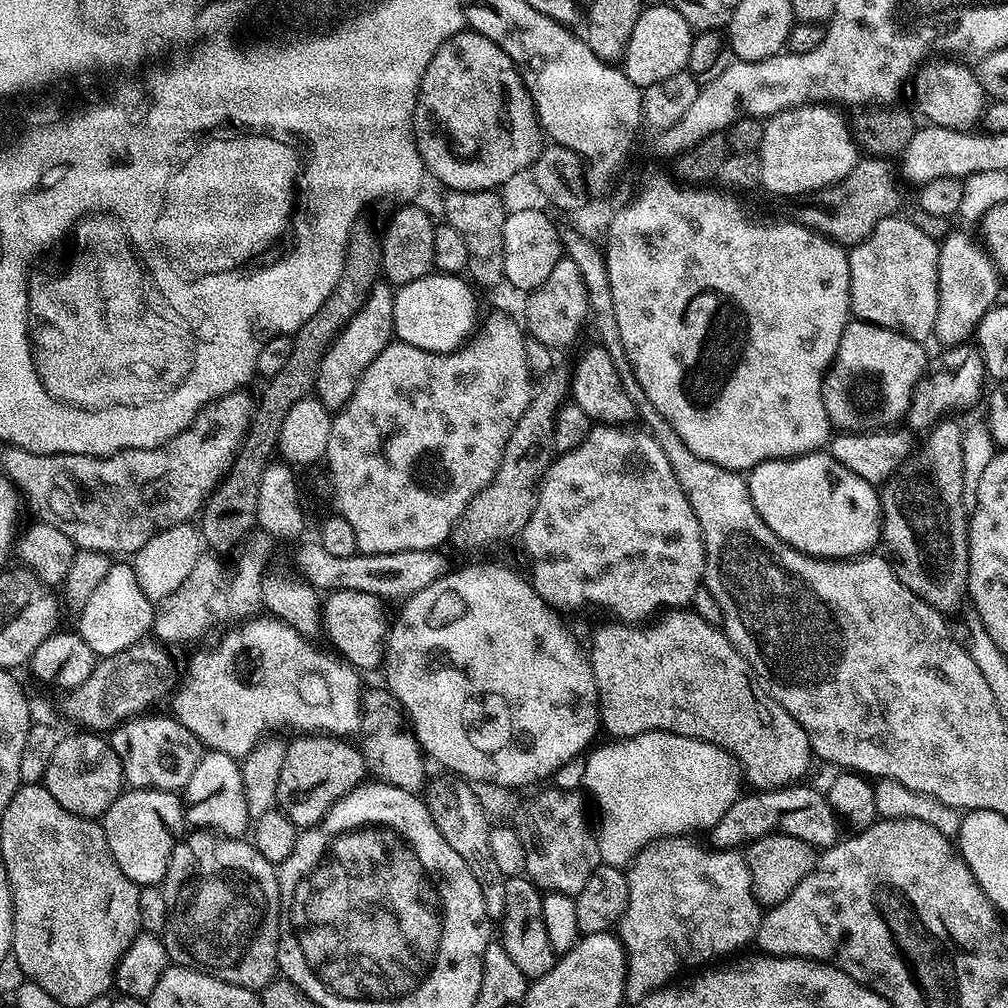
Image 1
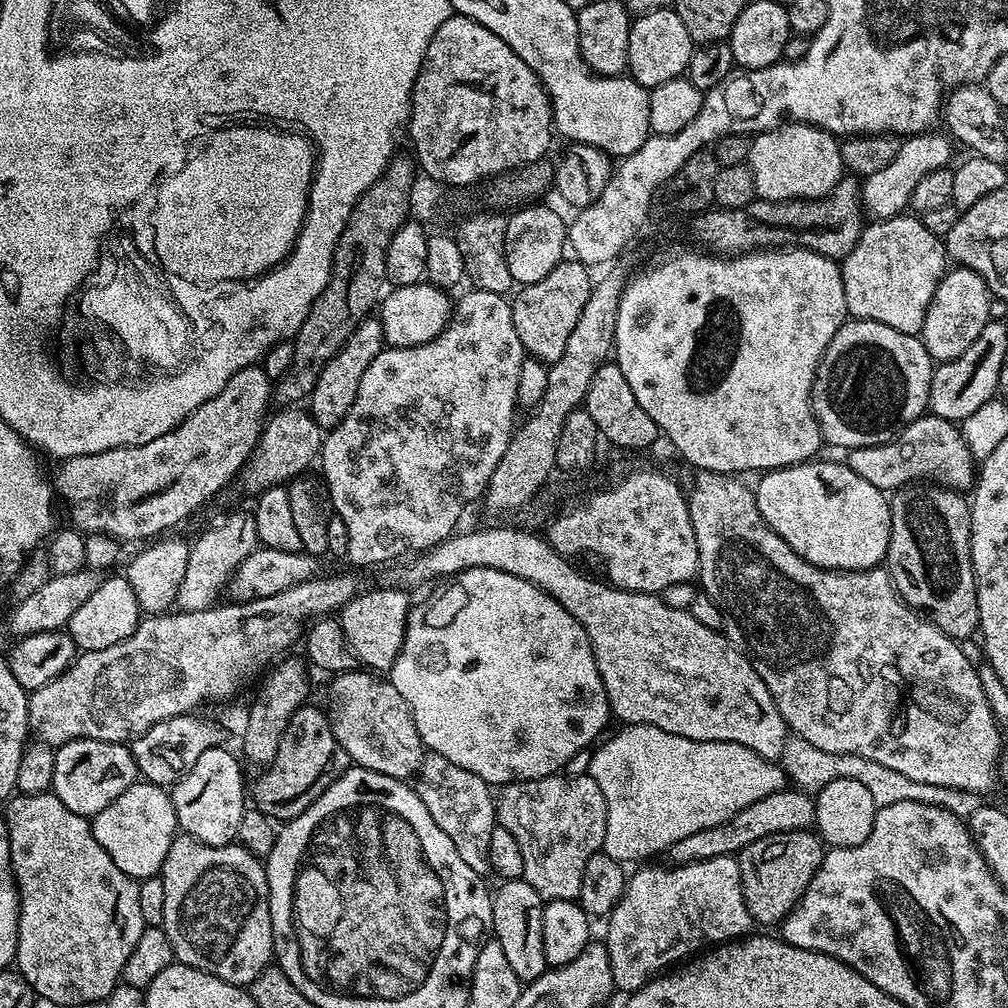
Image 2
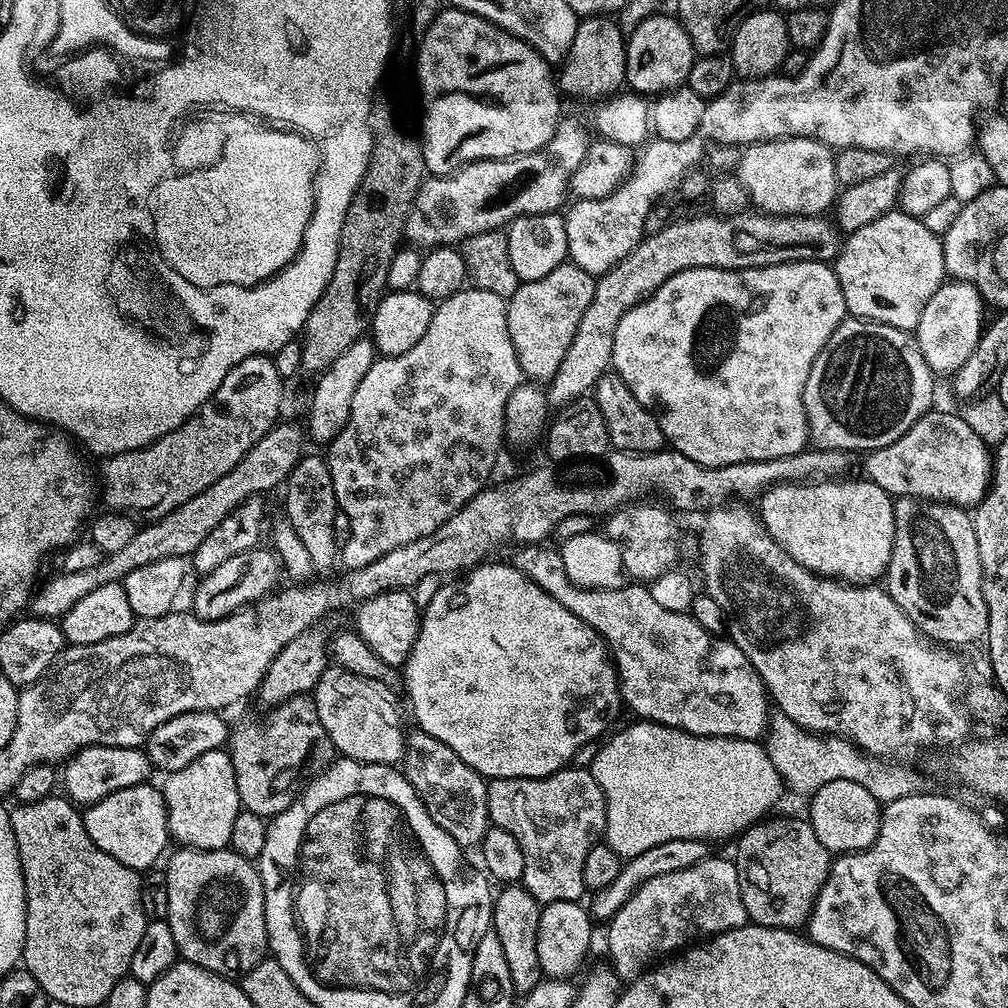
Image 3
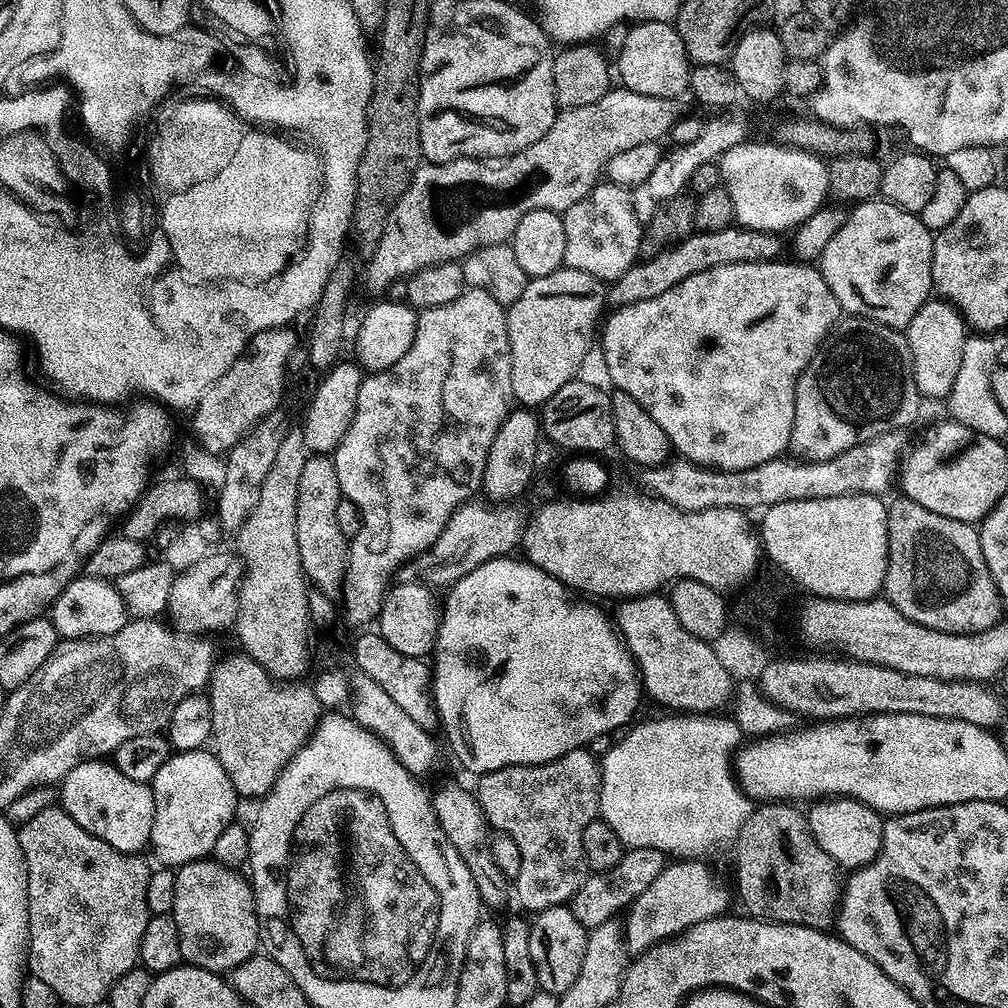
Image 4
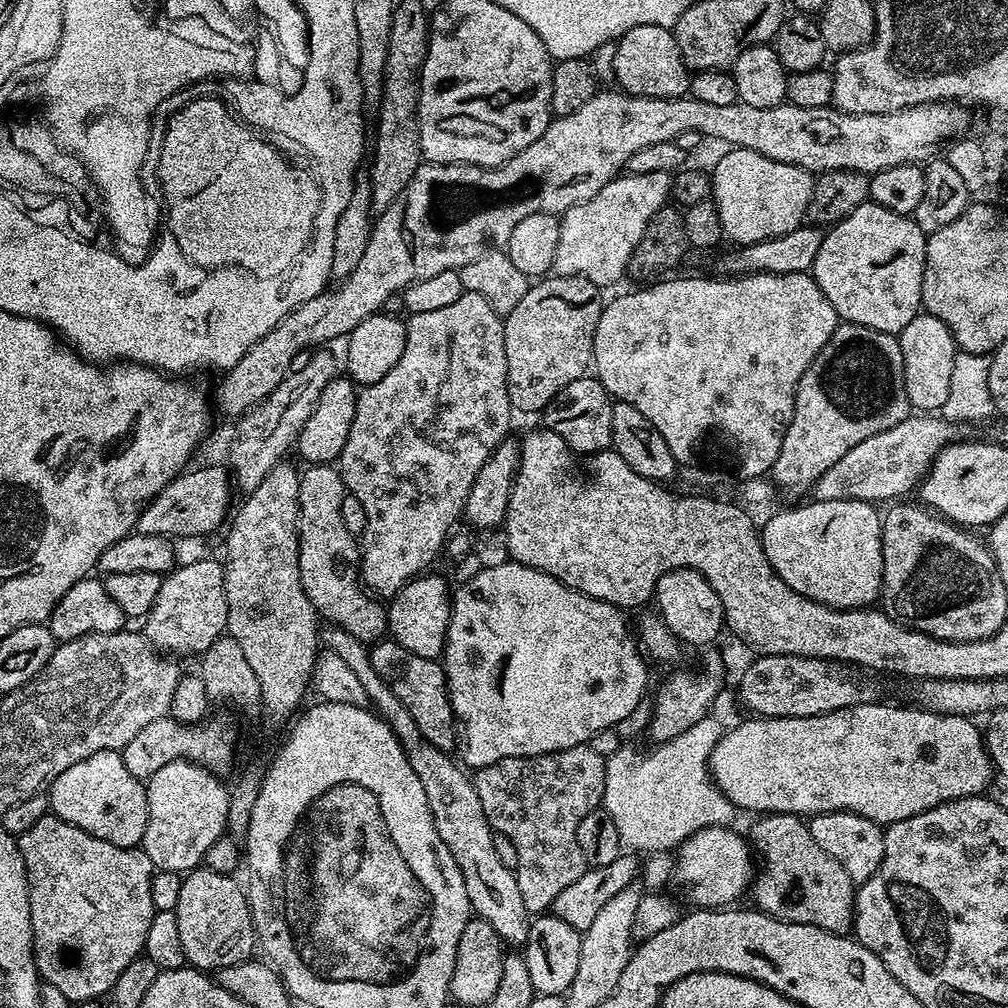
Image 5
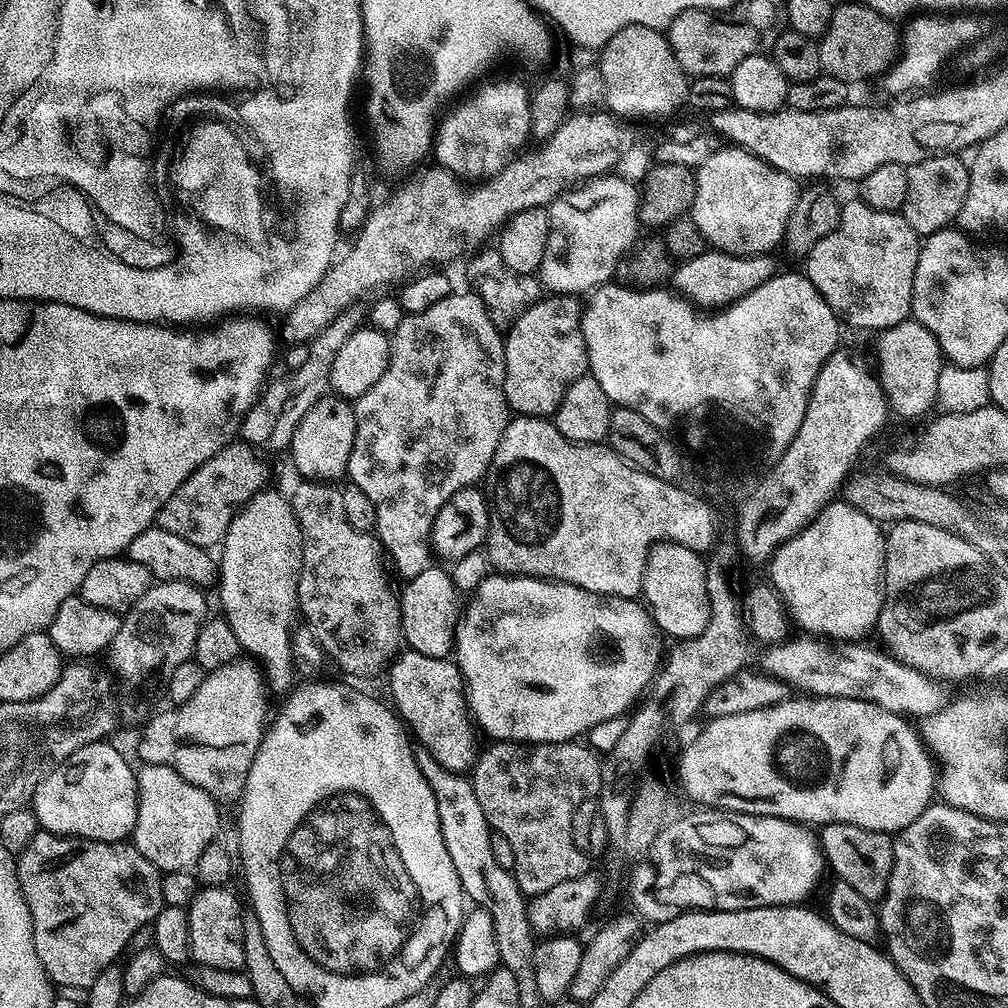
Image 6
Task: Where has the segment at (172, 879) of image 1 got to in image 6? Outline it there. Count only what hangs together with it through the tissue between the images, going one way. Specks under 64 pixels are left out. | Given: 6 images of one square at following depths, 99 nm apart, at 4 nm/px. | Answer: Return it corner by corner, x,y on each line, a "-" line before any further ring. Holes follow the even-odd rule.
201,887
188,905
191,959
196,964
218,966
218,970
240,970
243,962
242,900
227,887

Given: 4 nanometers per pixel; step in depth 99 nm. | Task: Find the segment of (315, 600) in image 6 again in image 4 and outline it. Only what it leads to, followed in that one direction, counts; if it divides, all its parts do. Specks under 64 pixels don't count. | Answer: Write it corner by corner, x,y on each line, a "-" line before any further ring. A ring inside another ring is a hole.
309,455
306,466
302,469
302,479
298,482
298,506
296,507
296,525
298,526
298,554
304,567
304,575
317,589
332,594
344,583
344,568
348,564
349,541
338,530
337,507
341,499
338,486
338,470
334,470
331,455

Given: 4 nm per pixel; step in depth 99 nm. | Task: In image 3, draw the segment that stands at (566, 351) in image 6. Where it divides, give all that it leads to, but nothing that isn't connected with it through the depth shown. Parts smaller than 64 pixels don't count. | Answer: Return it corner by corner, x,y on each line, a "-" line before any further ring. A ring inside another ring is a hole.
566,262
558,270
550,270
546,278
526,280
520,289
507,297
510,342
514,342
514,354
518,354
521,373
532,382
551,382
556,376
566,350
574,342
574,330
594,298
597,277
591,276
578,265

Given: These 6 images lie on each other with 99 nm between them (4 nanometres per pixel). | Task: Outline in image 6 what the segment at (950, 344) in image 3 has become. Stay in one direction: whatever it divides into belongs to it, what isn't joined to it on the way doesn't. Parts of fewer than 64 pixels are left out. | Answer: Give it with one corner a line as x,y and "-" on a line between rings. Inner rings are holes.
909,318
898,326
883,329
879,336
880,341
876,344
876,352
880,358
878,372
880,384
888,395
891,411
908,420
915,416
927,417
933,411
931,408
937,407
938,376
946,363
934,334
930,334
926,326

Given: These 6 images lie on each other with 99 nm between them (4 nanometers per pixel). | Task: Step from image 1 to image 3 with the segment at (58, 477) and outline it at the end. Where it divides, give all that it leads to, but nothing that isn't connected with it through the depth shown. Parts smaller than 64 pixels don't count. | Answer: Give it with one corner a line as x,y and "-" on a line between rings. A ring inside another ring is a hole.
253,354
250,358
232,365
230,374
222,376
222,386
216,388
214,403
220,408
205,406
189,420
185,420
182,427
175,432
147,444
139,452
122,452
105,463
108,464
104,468
104,496
108,499
107,507
129,514
152,512
151,515
157,517
182,506
182,502
190,502
194,494
202,494
206,486
218,482
222,474
229,472
271,428
276,427
276,415
282,412
282,396
281,393
276,393
276,382
278,383
278,375
271,355

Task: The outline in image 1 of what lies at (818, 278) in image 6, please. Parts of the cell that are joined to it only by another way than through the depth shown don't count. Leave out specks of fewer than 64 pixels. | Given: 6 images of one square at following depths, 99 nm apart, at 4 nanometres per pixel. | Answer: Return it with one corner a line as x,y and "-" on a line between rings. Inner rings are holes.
897,214
888,216
885,220
880,220
878,226
874,226
871,234
861,242
855,245
848,252
848,269
850,270
850,290
848,291
848,298
850,301
850,312
857,320
865,320
868,324
877,324
883,328
894,328
909,336
911,340
918,340
921,342
927,341
927,336
933,335
932,327
936,321
936,315
940,307
938,306
938,262
940,261
940,245
937,241
930,238
930,234
922,234
922,230
918,230
918,226
912,224
911,219
902,218
903,215

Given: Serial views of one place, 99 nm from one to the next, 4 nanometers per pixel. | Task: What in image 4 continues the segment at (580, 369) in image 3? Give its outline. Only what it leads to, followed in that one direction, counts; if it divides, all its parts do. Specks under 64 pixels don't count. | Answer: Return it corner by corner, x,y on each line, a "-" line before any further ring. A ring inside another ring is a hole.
733,226
723,228
717,232
693,231
691,236
674,244
670,248
663,248
657,256
641,259
632,265
622,278
611,281
606,292
606,300
609,305
623,306
642,302
650,298
658,298
666,290
670,290
678,282
690,278
699,272
710,270
714,266
726,266
727,264
741,264
742,262
770,262
781,259
784,244
775,232
759,232

